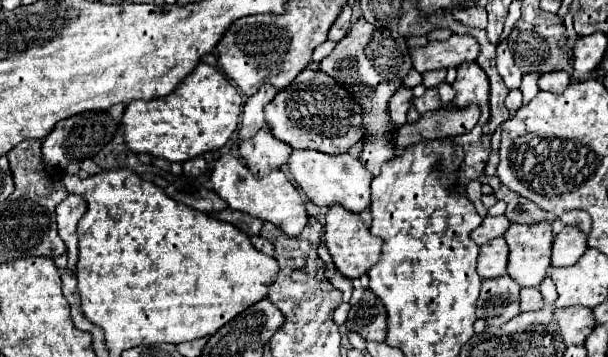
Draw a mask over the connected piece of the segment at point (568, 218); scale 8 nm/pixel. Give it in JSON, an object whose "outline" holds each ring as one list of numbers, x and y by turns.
{"outline":[[579,209,563,213,561,221,565,225,577,225,577,227,581,227,581,231,585,231,585,233,589,233,589,229,591,229,591,221,585,219,585,211,579,211]]}

